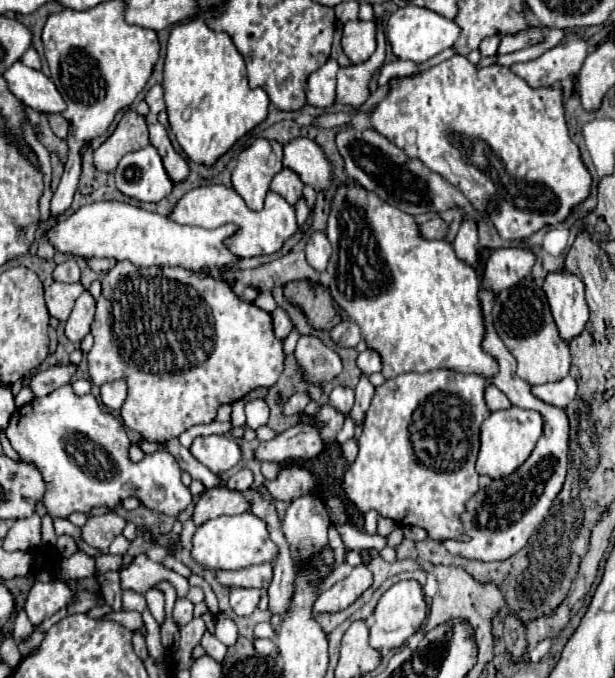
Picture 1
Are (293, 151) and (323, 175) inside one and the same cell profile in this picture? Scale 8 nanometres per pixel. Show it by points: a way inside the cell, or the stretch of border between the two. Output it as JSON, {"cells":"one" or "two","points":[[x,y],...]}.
{"cells":"one","points":[[313,168]]}

